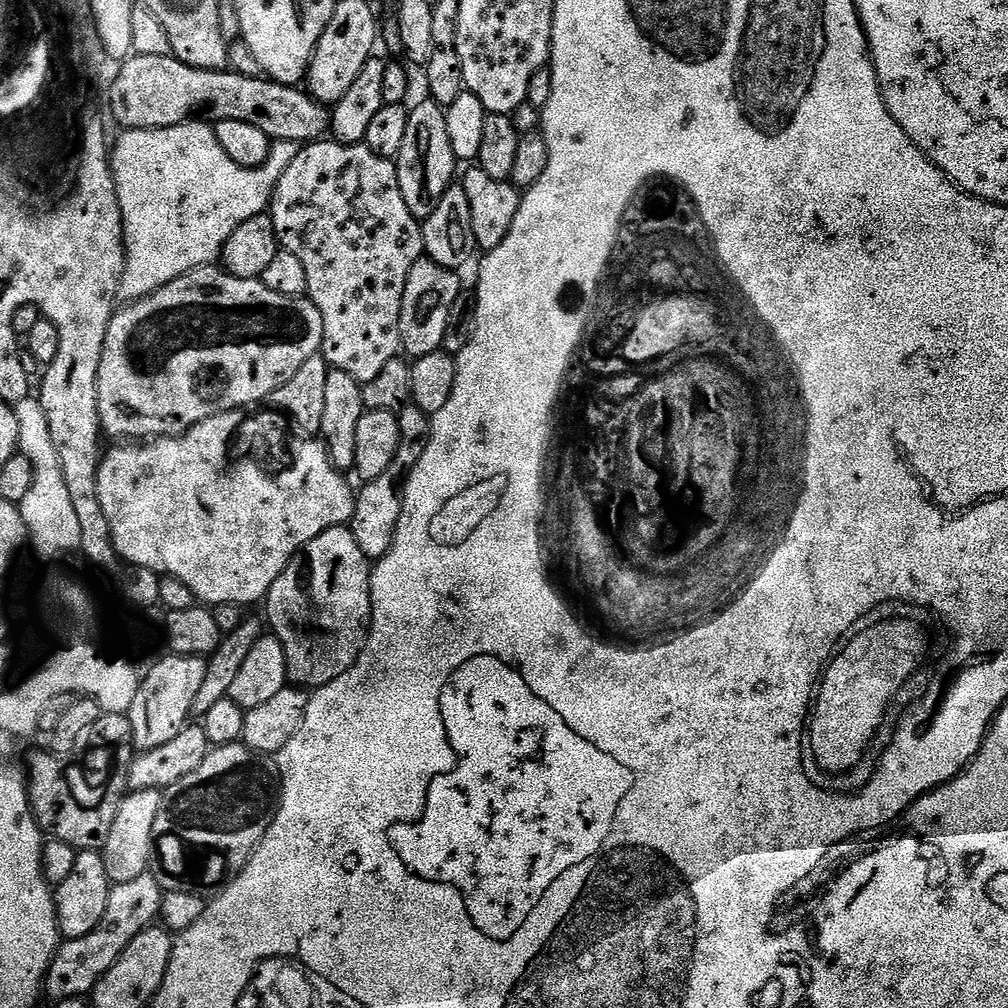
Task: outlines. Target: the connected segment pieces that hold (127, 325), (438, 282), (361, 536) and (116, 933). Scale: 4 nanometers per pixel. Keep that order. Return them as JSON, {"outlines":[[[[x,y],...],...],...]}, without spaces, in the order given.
{"outlines":[[[[207,264],[190,270],[182,274],[182,278],[174,278],[174,282],[162,286],[154,294],[143,296],[141,300],[125,303],[112,313],[112,321],[106,330],[106,342],[102,342],[102,356],[98,362],[96,374],[98,414],[103,435],[113,436],[116,439],[113,441],[116,442],[147,442],[161,436],[180,436],[198,422],[217,416],[219,412],[236,412],[247,404],[256,404],[259,400],[267,401],[271,392],[278,390],[278,386],[294,378],[294,374],[306,362],[306,358],[320,352],[323,341],[322,314],[318,314],[318,306],[314,306],[314,302],[308,299],[307,295],[274,294],[274,290],[260,283],[259,279],[247,280],[231,276],[220,266]]],[[[421,258],[410,266],[410,278],[406,278],[406,290],[402,294],[402,318],[400,319],[400,347],[408,358],[425,356],[441,351],[446,338],[446,322],[450,322],[450,310],[462,290],[455,271],[438,266],[438,262]]],[[[409,402],[399,409],[398,417],[400,420],[400,442],[393,460],[386,467],[386,470],[378,475],[378,478],[374,478],[373,481],[368,483],[361,483],[360,488],[355,493],[356,505],[352,511],[350,527],[354,538],[358,542],[358,550],[362,550],[362,554],[372,562],[382,559],[392,545],[392,539],[396,533],[396,523],[400,517],[400,502],[402,499],[398,482],[403,481],[411,472],[428,442],[429,413],[418,410],[416,404]]],[[[151,871],[143,872],[131,882],[113,884],[110,898],[106,902],[106,914],[99,926],[82,938],[64,940],[56,949],[56,957],[48,968],[46,992],[56,1002],[84,998],[91,993],[96,984],[118,962],[122,950],[142,934],[142,930],[153,927],[157,923],[164,892]]]]}

